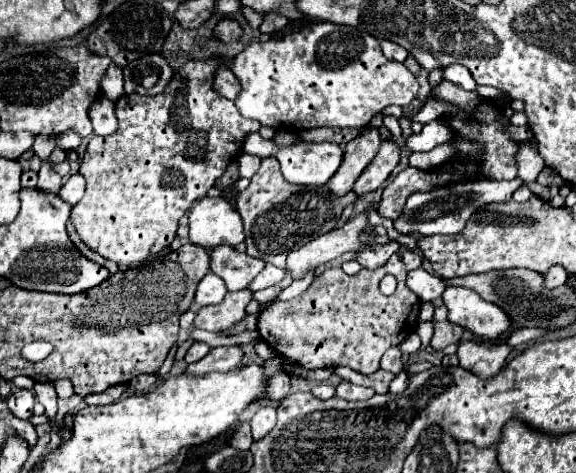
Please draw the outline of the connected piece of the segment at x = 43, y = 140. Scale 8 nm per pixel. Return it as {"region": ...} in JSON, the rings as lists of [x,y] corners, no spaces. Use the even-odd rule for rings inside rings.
{"region":[[[39,135],[35,138],[32,149],[39,158],[47,159],[55,147],[55,138]]]}

